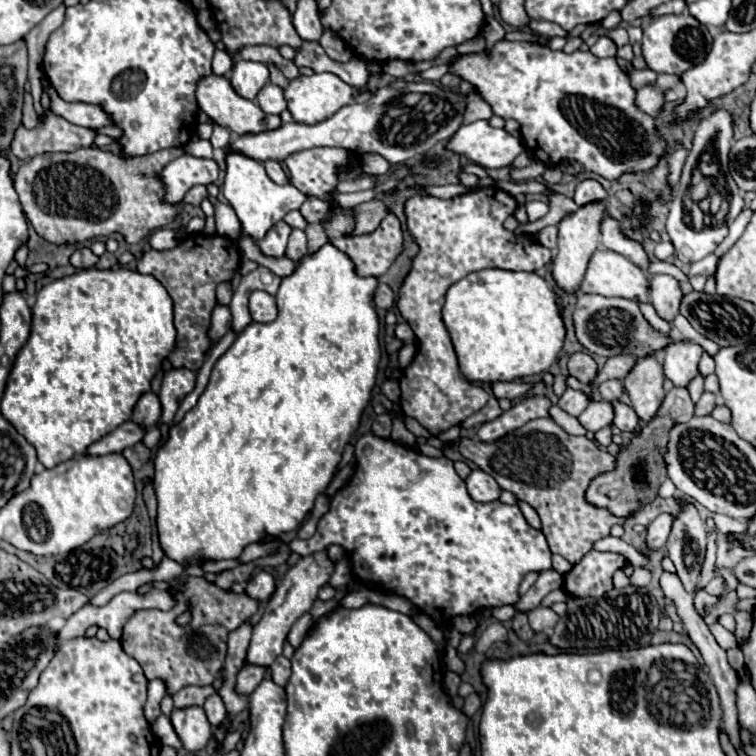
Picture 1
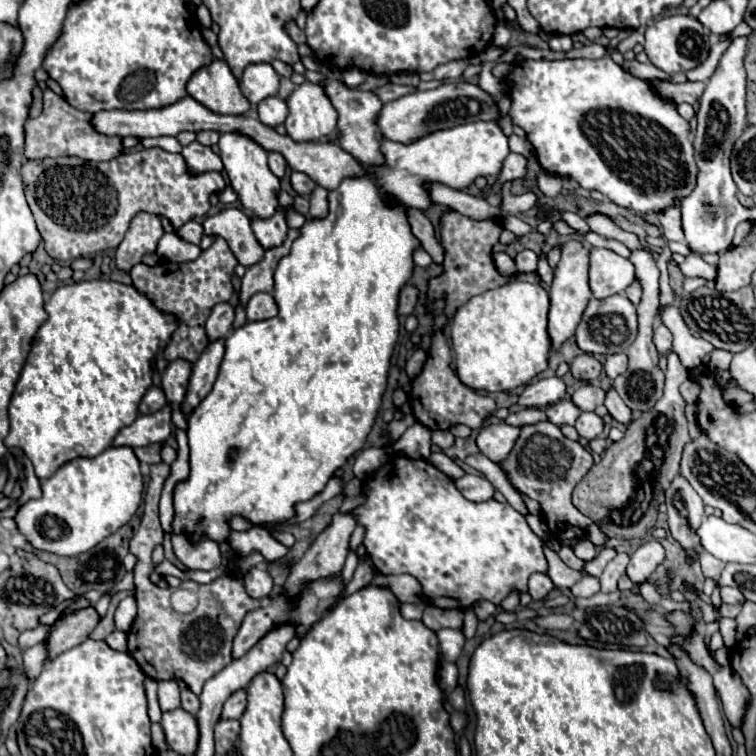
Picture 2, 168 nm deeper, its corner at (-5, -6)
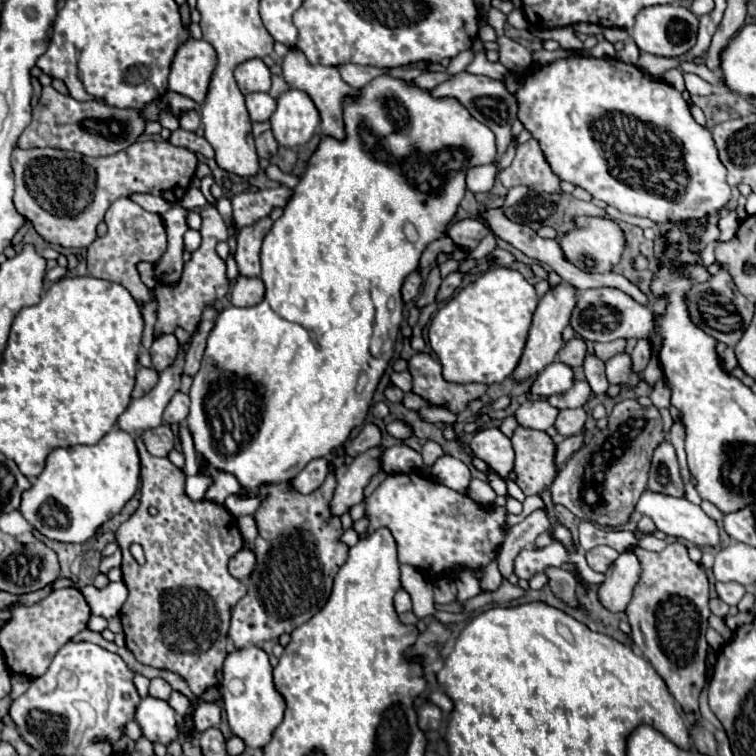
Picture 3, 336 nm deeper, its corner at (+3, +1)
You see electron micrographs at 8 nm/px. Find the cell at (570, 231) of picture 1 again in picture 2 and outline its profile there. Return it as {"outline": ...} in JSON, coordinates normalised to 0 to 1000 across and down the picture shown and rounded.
{"outline":[[[753,317],[745,325],[742,347],[734,357],[734,368],[731,368],[731,376],[726,384],[729,407],[726,407],[724,439],[726,439],[726,450],[729,450],[729,468],[737,466],[745,458],[745,452],[761,442],[761,434],[769,426],[771,410],[776,407],[776,402],[784,392],[779,384],[779,376],[776,376],[776,333],[779,331],[769,320],[761,320],[761,317]]]}

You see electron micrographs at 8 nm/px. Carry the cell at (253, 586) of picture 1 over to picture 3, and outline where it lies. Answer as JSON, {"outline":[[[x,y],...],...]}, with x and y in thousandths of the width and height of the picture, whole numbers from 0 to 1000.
{"outline":[[[319,726],[306,742],[303,742],[303,758],[316,766],[316,769],[324,769],[337,753],[337,731],[335,729],[327,729],[327,726]]]}

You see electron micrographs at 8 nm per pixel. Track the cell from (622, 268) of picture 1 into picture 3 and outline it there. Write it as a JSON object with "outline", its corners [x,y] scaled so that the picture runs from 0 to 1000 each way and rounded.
{"outline":[[[766,287],[763,290],[763,303],[747,308],[742,319],[742,329],[747,340],[755,340],[761,345],[761,353],[769,358],[776,356],[776,361],[806,361],[811,353],[819,348],[821,335],[824,335],[824,306],[816,300],[813,292],[806,290],[792,290],[792,287]]]}

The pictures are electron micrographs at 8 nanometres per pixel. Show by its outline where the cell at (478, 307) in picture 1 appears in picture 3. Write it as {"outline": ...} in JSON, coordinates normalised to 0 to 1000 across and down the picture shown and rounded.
{"outline":[[[649,353],[628,374],[623,374],[597,398],[591,398],[578,411],[567,433],[567,451],[586,483],[586,499],[599,507],[642,507],[642,509],[663,507],[665,501],[671,501],[681,491],[681,485],[687,483],[687,472],[692,470],[692,456],[697,454],[702,419],[708,414],[710,401],[713,393],[708,388],[708,380],[700,372],[694,372],[694,366],[687,358],[671,353]]]}

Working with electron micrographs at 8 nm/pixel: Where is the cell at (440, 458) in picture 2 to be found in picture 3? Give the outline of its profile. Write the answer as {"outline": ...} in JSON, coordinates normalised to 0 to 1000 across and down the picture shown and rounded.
{"outline":[[[565,583],[565,586],[557,591],[557,604],[560,604],[560,615],[562,615],[562,618],[573,618],[575,610],[578,610],[581,604],[586,604],[586,602],[589,602],[586,594],[583,594],[578,586],[573,586],[573,583]]]}

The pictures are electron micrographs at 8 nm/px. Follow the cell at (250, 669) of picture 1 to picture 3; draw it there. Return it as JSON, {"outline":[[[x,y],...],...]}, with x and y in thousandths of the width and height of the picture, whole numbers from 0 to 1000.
{"outline":[[[287,925],[287,927],[269,927],[258,943],[255,943],[255,951],[258,951],[258,967],[266,970],[276,962],[287,962],[290,954],[292,954],[292,940],[295,940],[295,925]]]}

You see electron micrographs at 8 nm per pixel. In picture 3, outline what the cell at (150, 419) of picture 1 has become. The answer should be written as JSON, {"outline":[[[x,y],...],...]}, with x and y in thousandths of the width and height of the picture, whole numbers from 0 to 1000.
{"outline":[[[187,485],[181,491],[181,504],[179,504],[179,515],[176,515],[176,525],[187,525],[189,520],[197,520],[210,504],[210,496],[205,488],[192,488]]]}

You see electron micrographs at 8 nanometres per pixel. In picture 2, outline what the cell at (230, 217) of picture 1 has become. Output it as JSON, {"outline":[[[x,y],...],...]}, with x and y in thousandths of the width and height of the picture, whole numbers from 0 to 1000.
{"outline":[[[213,196],[163,201],[160,206],[144,214],[118,214],[104,209],[36,212],[28,222],[28,233],[30,233],[36,270],[57,312],[62,336],[73,344],[86,344],[86,347],[94,347],[99,341],[112,341],[134,331],[155,328],[179,280],[216,283],[226,291],[229,302],[234,304],[237,296],[245,296],[258,286],[271,286],[271,280],[279,275],[276,257],[292,254],[298,249],[292,228],[269,228],[258,233],[250,228],[245,209],[239,204],[226,204]]]}

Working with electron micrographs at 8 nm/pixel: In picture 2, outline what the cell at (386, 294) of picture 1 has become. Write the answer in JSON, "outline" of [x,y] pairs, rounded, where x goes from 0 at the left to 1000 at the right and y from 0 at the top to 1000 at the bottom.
{"outline":[[[536,376],[528,389],[528,415],[541,418],[552,402],[552,394],[554,394],[554,384],[546,376]]]}

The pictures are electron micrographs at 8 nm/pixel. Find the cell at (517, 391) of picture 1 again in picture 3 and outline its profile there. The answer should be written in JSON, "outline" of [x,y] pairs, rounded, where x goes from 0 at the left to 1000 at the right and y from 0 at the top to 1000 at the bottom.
{"outline":[[[734,478],[718,488],[718,493],[710,496],[710,501],[702,507],[702,520],[713,525],[729,525],[734,520],[745,520],[758,509],[758,491]]]}

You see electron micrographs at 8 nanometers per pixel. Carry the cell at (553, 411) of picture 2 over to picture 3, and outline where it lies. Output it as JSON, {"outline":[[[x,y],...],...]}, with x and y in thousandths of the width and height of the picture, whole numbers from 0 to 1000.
{"outline":[[[697,528],[689,533],[689,538],[681,544],[684,560],[700,567],[726,567],[734,562],[734,552],[739,549],[739,541],[731,536],[724,536],[724,528]]]}

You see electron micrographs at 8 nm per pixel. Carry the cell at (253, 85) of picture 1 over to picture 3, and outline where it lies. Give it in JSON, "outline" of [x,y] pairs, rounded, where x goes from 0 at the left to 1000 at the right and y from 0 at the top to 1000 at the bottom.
{"outline":[[[329,78],[311,91],[311,104],[321,126],[337,120],[356,120],[358,115],[358,97],[348,78]]]}

